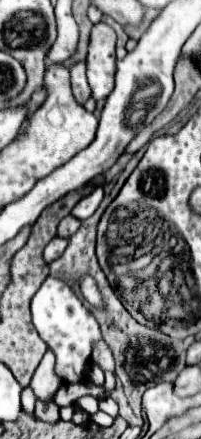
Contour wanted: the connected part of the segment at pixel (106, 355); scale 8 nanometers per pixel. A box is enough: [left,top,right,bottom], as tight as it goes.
[92,341,114,371]

